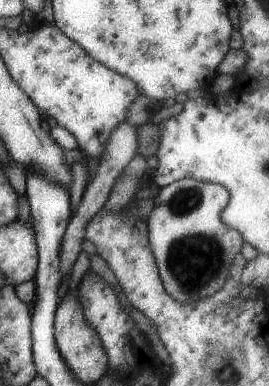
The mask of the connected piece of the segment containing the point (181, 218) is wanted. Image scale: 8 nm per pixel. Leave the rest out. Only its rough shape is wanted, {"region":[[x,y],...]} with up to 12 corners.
{"region":[[190,177],[160,187],[145,220],[164,290],[212,296],[243,238],[229,192]]}

